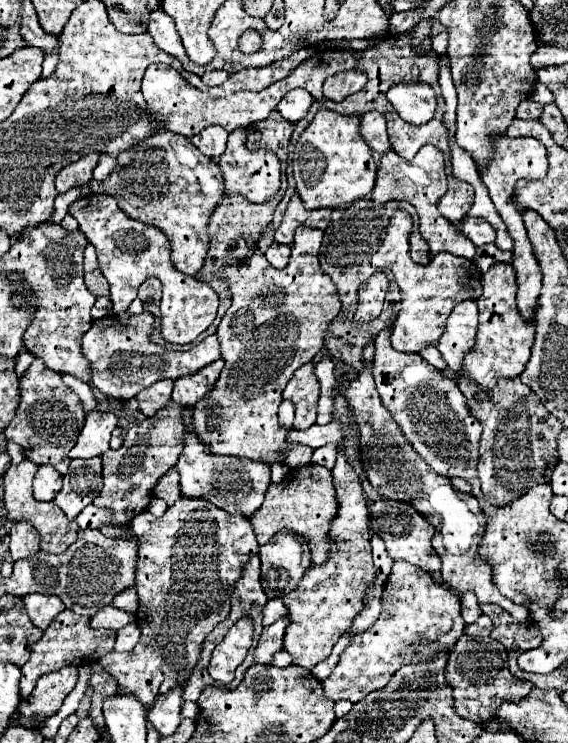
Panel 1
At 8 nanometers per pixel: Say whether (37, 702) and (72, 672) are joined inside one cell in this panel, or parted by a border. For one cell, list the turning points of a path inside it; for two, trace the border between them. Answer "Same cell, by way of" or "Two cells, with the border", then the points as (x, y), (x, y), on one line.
Same cell, by way of (41, 703)

